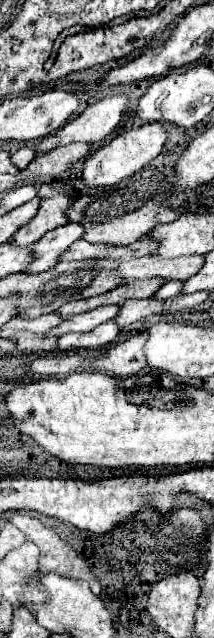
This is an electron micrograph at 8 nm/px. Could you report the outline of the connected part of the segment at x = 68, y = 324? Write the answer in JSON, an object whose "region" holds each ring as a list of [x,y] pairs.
{"region":[[[99,306],[91,312],[83,312],[77,316],[71,316],[63,320],[59,326],[55,326],[47,336],[63,336],[67,332],[91,332],[95,326],[111,320],[119,312],[119,306]]]}

